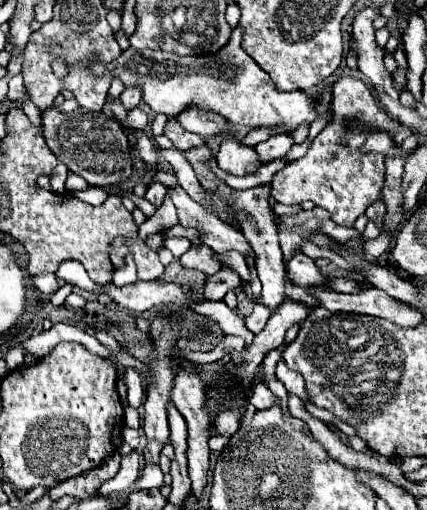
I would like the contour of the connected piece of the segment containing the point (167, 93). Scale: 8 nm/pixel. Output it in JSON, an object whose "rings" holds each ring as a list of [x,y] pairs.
{"rings":[[[235,27],[229,43],[221,51],[217,51],[215,55],[207,55],[207,57],[177,57],[175,53],[167,53],[167,51],[161,51],[161,49],[153,51],[153,49],[129,47],[111,65],[93,63],[93,73],[101,75],[105,69],[113,69],[113,75],[119,77],[127,87],[141,87],[145,103],[151,105],[151,109],[155,113],[163,113],[169,119],[173,119],[185,107],[197,105],[199,109],[215,111],[219,115],[223,115],[229,123],[243,125],[243,127],[271,127],[271,125],[281,123],[289,131],[293,131],[303,121],[307,121],[307,123],[315,121],[317,119],[317,113],[315,113],[317,101],[311,101],[309,95],[305,95],[303,91],[289,91],[289,93],[287,91],[277,91],[273,81],[269,79],[269,75],[263,69],[259,69],[259,65],[255,65],[255,61],[241,49],[241,37],[243,37],[243,29]]]}

